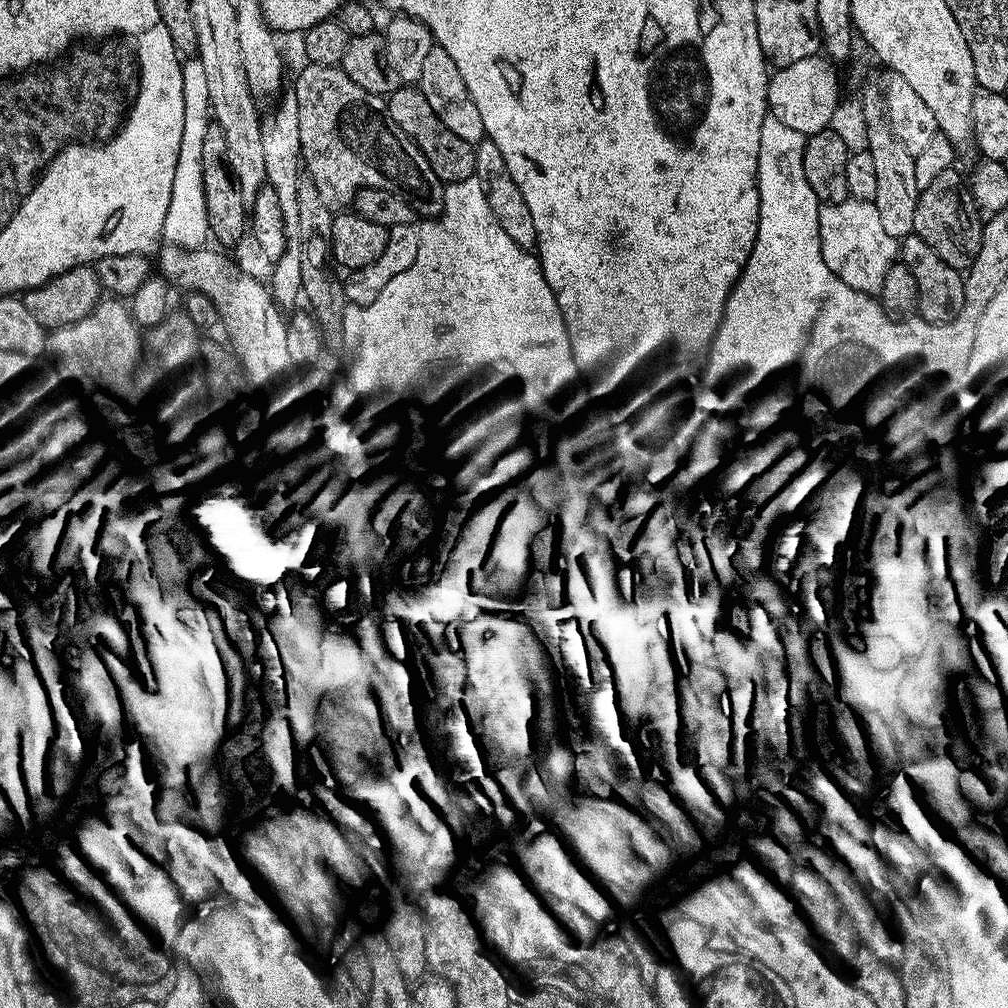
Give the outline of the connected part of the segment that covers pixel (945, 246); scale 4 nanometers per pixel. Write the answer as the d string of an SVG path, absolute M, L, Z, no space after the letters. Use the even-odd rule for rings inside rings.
M950 167L930 186L921 188L918 206L914 210L914 234L942 258L950 266L967 270L980 252L980 243L984 240L982 216L972 200L971 191L966 187L966 180L956 173L955 167Z

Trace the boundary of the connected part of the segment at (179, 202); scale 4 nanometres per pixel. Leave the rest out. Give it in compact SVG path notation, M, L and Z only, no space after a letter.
M188 58L182 64L182 142L176 149L174 166L174 188L168 192L166 222L162 226L162 240L165 245L179 249L203 249L209 239L208 215L206 214L206 190L202 186L202 141L210 123L210 86L206 86L206 73L199 58Z

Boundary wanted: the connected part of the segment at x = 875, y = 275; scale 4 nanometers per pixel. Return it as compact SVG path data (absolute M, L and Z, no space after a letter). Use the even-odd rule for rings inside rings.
M846 199L837 204L825 204L818 214L819 242L826 266L846 286L867 296L876 296L882 290L886 270L897 263L898 241L882 227L875 203L871 200Z

